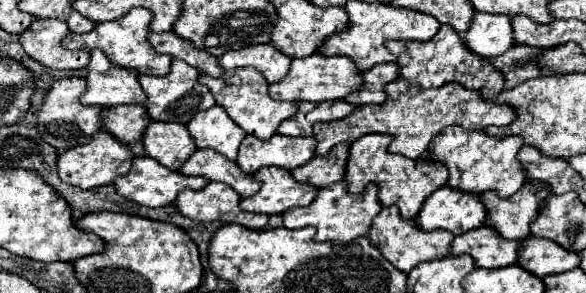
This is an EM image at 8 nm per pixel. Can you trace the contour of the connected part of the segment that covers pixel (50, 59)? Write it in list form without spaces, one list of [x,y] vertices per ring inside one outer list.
[[[33,20],[31,26],[19,34],[19,44],[23,46],[27,56],[37,60],[45,68],[85,68],[89,52],[65,50],[61,46],[61,40],[67,34],[69,28],[61,20]]]

